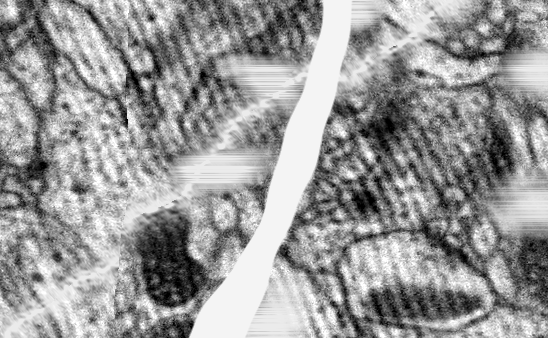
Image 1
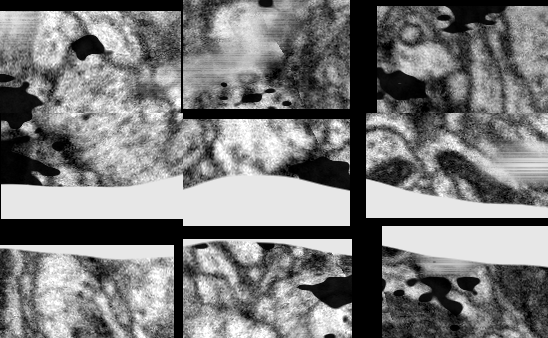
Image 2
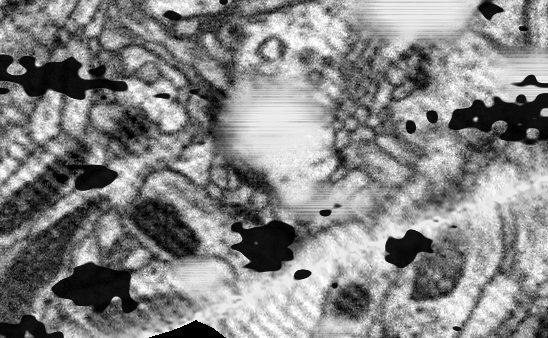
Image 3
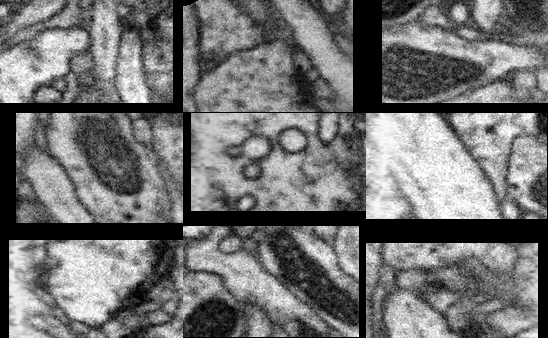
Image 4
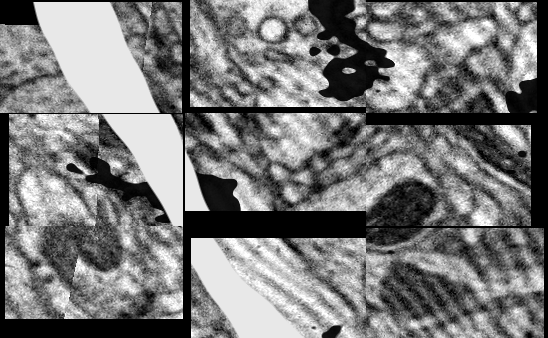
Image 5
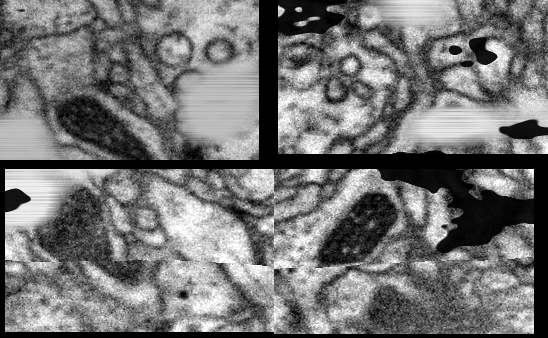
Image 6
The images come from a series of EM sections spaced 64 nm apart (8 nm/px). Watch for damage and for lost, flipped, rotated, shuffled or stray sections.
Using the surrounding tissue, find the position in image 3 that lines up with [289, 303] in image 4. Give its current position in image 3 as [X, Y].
[78, 200]

